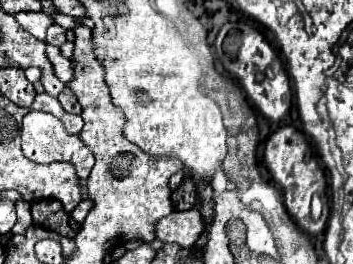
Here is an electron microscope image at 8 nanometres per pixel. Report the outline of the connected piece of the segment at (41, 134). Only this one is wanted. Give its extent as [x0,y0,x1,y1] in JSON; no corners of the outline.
[22,110,94,180]

